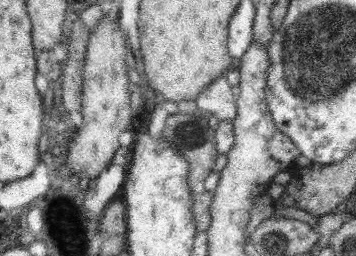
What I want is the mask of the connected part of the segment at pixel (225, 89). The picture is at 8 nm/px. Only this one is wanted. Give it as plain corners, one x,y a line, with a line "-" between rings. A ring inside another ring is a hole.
224,74
215,78
207,88
199,92
196,104
204,114
210,114
213,123
221,120
232,123
236,119
236,100
231,87

